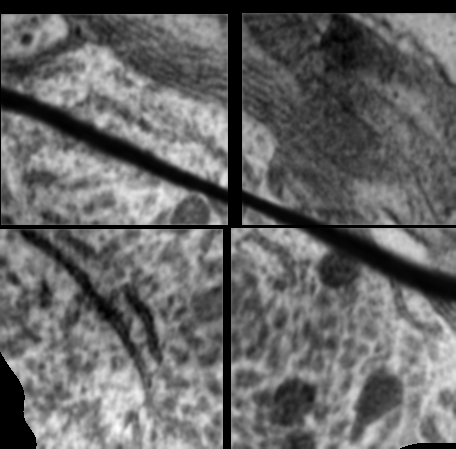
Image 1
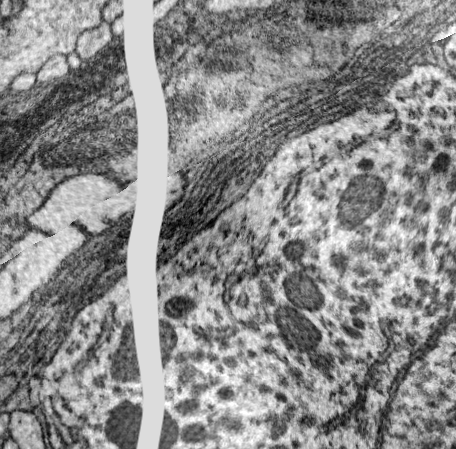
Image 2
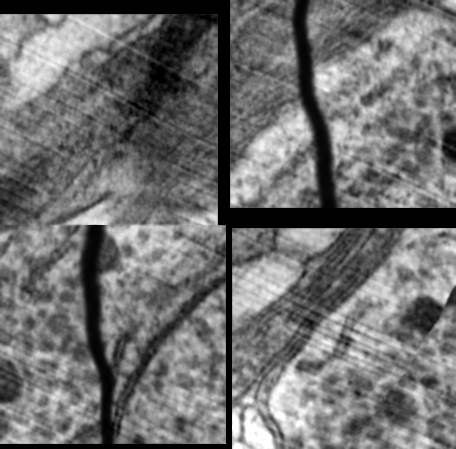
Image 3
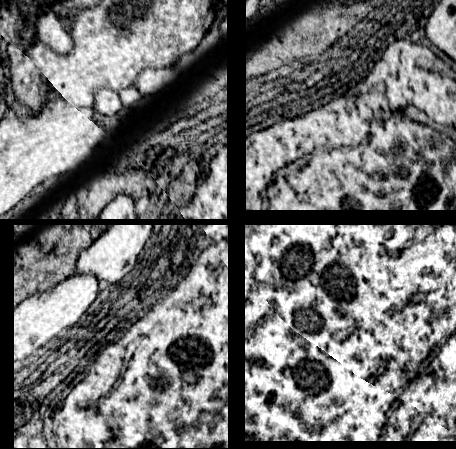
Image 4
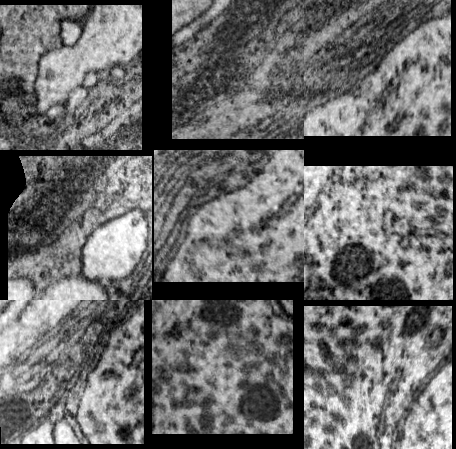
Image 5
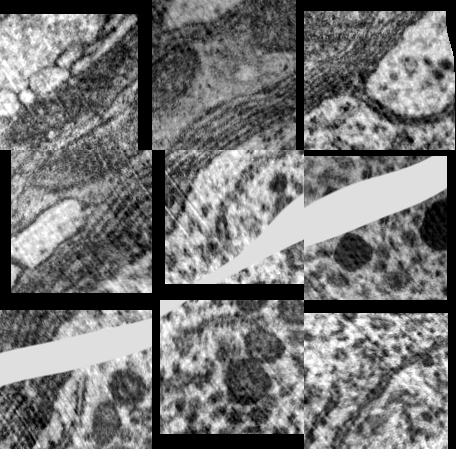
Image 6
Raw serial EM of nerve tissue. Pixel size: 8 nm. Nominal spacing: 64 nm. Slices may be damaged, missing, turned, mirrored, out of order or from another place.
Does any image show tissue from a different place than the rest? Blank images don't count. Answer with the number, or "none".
none

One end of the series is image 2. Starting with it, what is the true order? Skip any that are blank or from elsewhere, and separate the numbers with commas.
2, 6, 4, 1, 3, 5

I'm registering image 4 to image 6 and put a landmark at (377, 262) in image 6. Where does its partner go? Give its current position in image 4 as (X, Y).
(444, 198)

